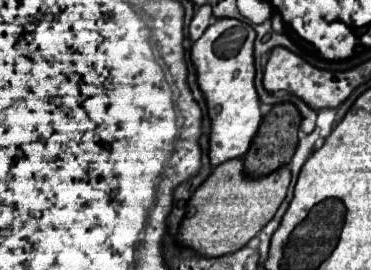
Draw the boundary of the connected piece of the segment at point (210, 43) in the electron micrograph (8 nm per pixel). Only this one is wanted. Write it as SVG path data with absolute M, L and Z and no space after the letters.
M216 20L200 40L192 44L190 58L196 68L198 88L204 94L210 118L208 158L212 168L222 162L242 158L260 126L260 100L254 88L254 38L256 32L246 20Z

